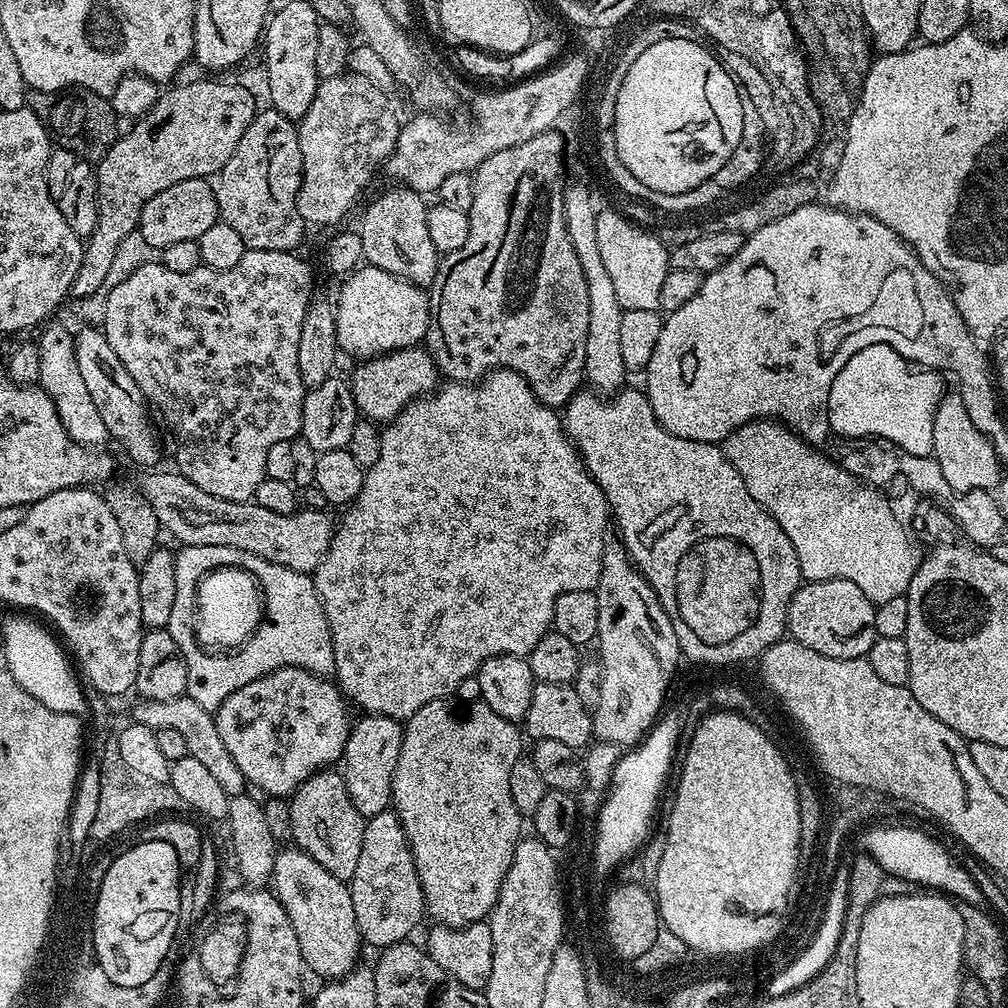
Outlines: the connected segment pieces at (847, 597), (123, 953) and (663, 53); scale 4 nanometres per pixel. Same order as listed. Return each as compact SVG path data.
M846 578L801 583L794 598L790 598L787 635L802 646L810 646L810 650L818 650L818 654L826 654L826 658L858 660L867 657L877 637L874 630L876 605L870 602L868 595Z
M160 841L129 843L125 853L114 858L111 868L112 872L106 873L104 889L98 890L96 944L93 950L102 969L108 971L113 978L118 978L119 982L132 984L138 982L138 978L146 978L154 962L159 962L160 956L164 956L173 947L172 939L179 929L182 869L173 847Z
M694 42L651 45L626 70L618 90L615 121L618 157L650 190L682 194L708 182L725 165L742 138L742 116L742 100L732 92L728 76L700 52L700 46Z

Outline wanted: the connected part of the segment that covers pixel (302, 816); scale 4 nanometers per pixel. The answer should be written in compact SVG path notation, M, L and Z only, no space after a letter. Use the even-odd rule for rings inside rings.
M339 771L316 772L296 788L290 797L290 822L295 847L310 854L310 858L314 858L318 866L330 870L334 878L351 881L358 858L362 858L366 817L354 810L354 802L350 802L346 782Z

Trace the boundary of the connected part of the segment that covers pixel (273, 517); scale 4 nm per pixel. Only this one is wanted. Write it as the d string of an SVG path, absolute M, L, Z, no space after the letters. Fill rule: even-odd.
M152 470L138 491L150 502L150 510L158 518L161 529L168 532L184 546L230 546L246 554L254 554L271 564L286 566L295 572L315 573L320 560L332 541L334 520L324 512L308 508L290 514L274 514L254 502L226 502L226 498L214 498L206 490L198 490L190 478L180 472Z

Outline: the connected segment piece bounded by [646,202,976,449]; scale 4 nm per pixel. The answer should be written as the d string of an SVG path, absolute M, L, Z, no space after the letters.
M824 202L802 206L802 210L794 210L794 214L786 214L786 218L778 218L757 229L751 246L742 247L738 254L734 254L734 258L709 271L700 281L698 294L694 294L694 298L690 298L686 306L678 306L678 310L667 313L663 321L662 334L658 334L658 346L654 346L654 354L646 369L646 395L654 410L654 418L658 418L660 425L678 438L690 438L694 442L707 444L720 444L734 430L751 420L771 418L787 424L813 448L823 449L824 443L833 435L827 420L827 398L830 397L834 378L838 377L842 366L845 366L858 350L874 346L875 343L889 344L898 354L919 365L923 360L932 360L932 356L924 356L924 351L935 348L940 352L940 360L960 362L963 371L970 370L971 363L976 358L975 337L966 326L962 314L958 312L958 306L952 301L951 291L916 257L912 245L905 242L890 226L878 222L873 216L843 212L841 208L831 207Z

